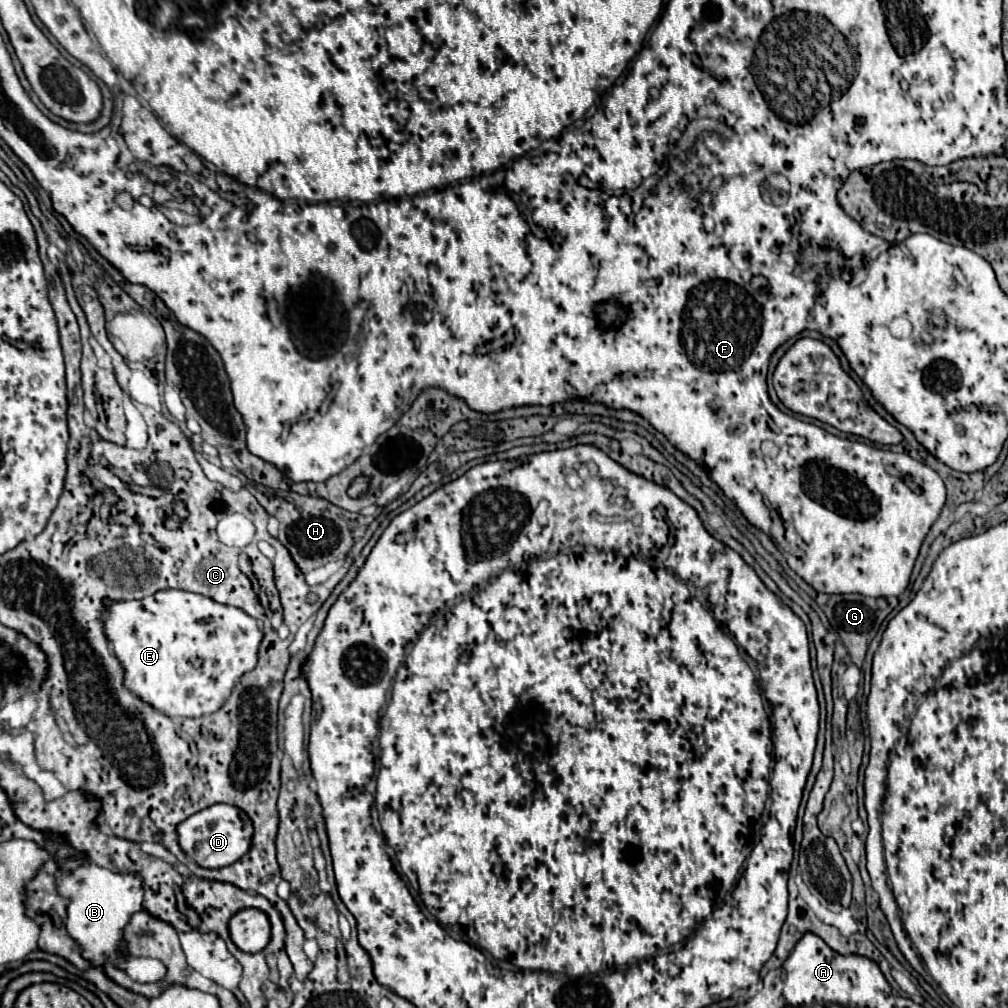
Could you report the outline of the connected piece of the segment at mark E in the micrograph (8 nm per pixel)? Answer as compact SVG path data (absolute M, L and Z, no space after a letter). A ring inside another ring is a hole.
M160 590L142 600L110 602L104 618L104 630L110 644L126 670L126 686L170 718L196 718L216 712L230 696L236 680L254 670L258 662L258 648L264 638L258 620L236 606L218 604L202 594L184 590Z

